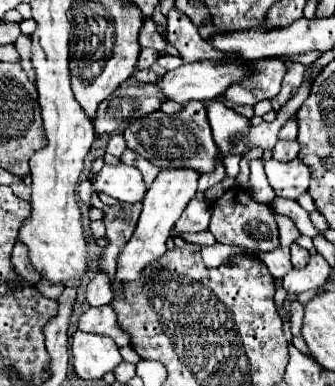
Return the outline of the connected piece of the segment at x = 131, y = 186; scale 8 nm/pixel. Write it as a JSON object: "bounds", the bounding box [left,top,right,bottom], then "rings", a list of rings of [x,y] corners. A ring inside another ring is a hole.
{"bounds":[90,163,146,203],"rings":[[[124,163],[104,165],[102,171],[96,173],[90,181],[98,193],[106,193],[124,203],[142,201],[146,193],[142,173],[136,167]]]}

